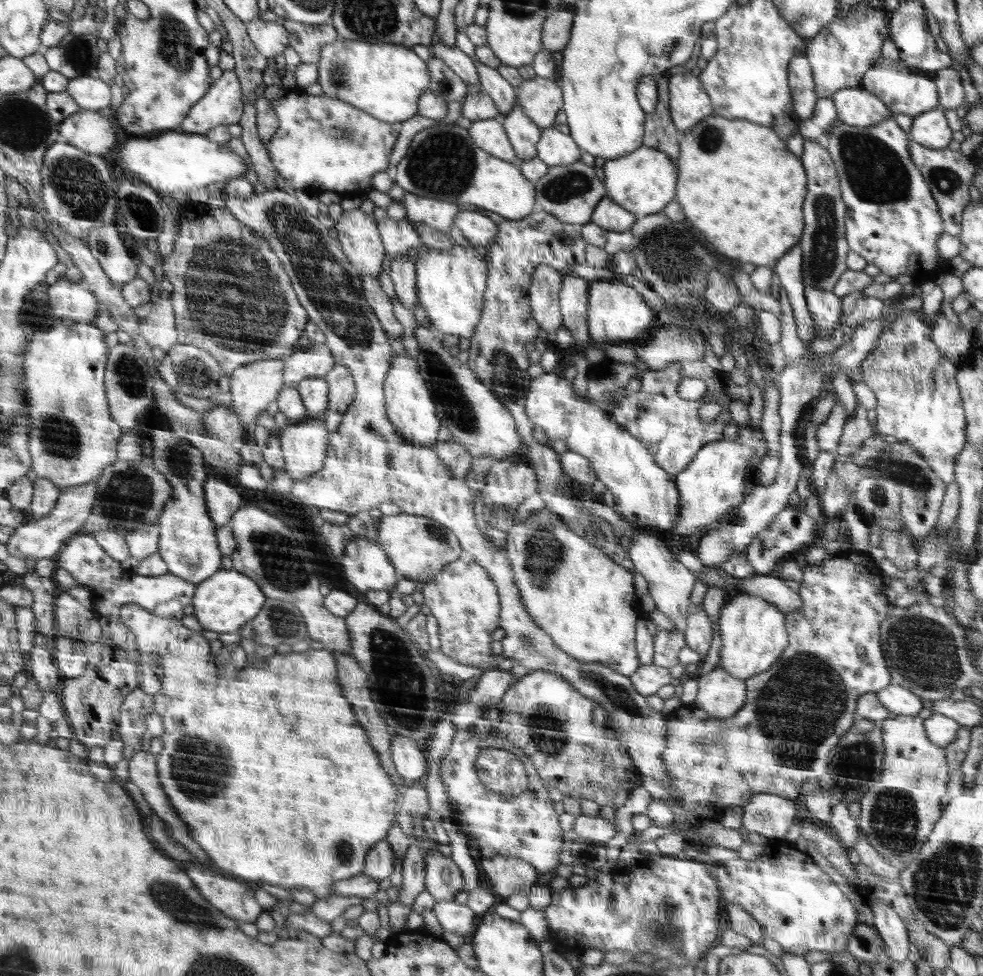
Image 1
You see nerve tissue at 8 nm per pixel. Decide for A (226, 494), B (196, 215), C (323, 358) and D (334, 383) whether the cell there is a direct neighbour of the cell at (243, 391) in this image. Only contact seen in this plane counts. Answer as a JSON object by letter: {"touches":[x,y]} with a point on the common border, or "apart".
{"A":"apart","B":{"touches":[255,361]},"C":{"touches":[281,373]},"D":"apart"}

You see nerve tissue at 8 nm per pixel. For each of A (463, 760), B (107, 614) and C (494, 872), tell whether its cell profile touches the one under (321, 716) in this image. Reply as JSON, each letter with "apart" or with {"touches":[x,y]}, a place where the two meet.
{"A":"apart","B":{"touches":[142,608]},"C":"apart"}

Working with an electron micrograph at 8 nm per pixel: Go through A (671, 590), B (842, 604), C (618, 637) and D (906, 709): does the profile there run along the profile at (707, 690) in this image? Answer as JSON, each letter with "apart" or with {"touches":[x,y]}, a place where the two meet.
{"A":"apart","B":{"touches":[715,716]},"C":"apart","D":"apart"}

